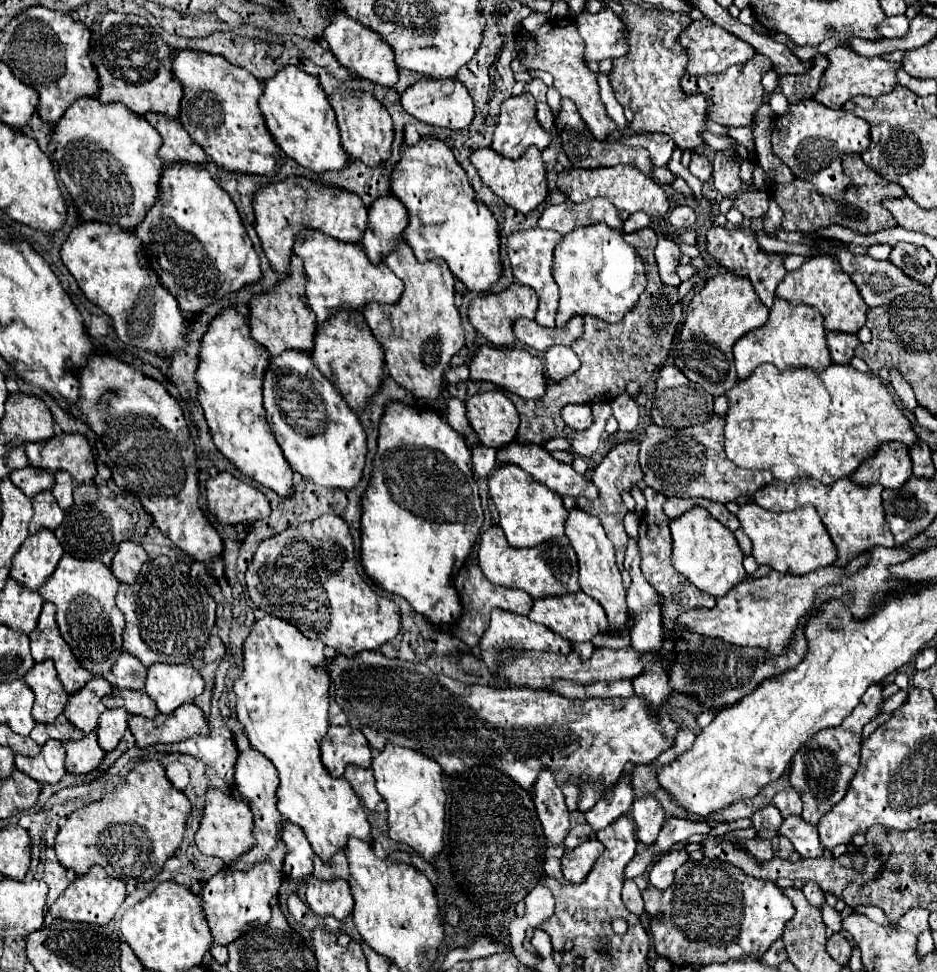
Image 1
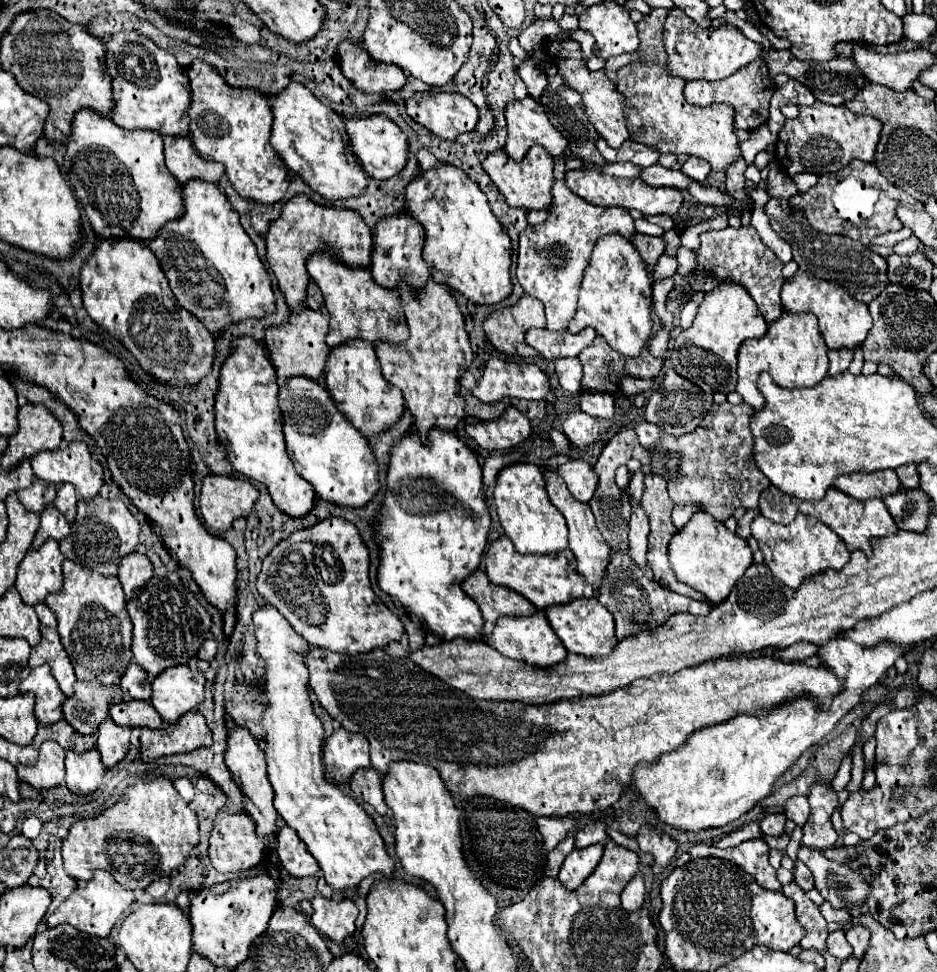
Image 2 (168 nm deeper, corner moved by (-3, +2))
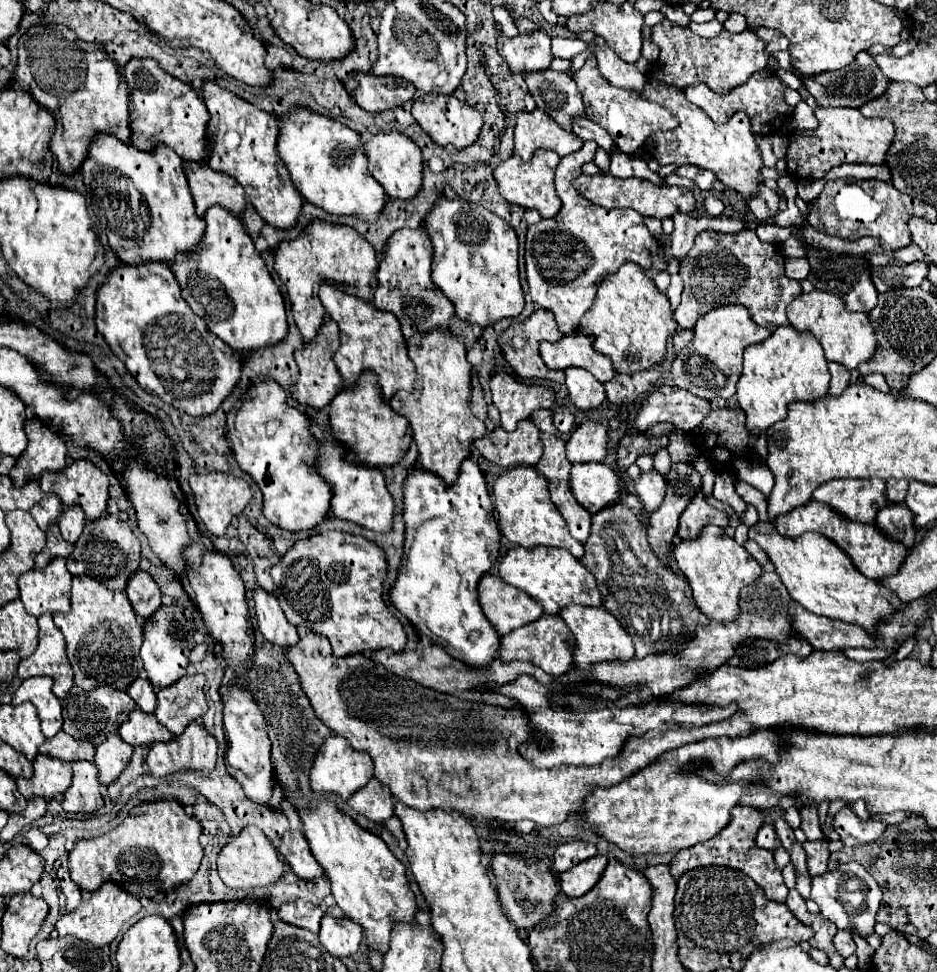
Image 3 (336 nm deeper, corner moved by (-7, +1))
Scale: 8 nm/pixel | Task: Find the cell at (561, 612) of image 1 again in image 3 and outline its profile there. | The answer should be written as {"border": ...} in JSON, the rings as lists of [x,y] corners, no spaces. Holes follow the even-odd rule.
{"border":[[[570,605],[568,609],[562,609],[560,617],[564,619],[566,627],[574,635],[574,663],[576,663],[576,667],[590,669],[590,665],[594,665],[594,663],[634,657],[634,645],[630,641],[630,635],[622,629],[622,625],[618,625],[618,619],[604,607]]]}

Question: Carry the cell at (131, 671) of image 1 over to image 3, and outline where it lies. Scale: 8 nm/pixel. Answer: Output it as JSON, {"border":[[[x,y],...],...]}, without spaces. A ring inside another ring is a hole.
{"border":[[[134,679],[130,683],[130,687],[126,687],[126,693],[136,701],[136,705],[144,711],[144,713],[154,713],[156,709],[156,691],[150,685],[148,679]]]}

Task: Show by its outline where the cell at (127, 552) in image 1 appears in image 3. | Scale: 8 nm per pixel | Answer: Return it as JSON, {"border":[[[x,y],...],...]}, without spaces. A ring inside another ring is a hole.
{"border":[[[138,569],[138,573],[134,573],[134,577],[130,577],[126,585],[126,595],[136,613],[140,613],[142,617],[150,617],[160,605],[162,591],[148,571]]]}

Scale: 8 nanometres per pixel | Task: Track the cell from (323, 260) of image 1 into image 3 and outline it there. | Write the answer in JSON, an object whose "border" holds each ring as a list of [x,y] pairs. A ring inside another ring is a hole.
{"border":[[[326,281],[320,285],[320,301],[326,313],[338,323],[340,329],[340,347],[334,353],[334,363],[342,373],[346,385],[354,385],[358,375],[370,369],[378,373],[386,399],[390,399],[400,389],[412,391],[416,381],[416,369],[406,353],[406,339],[402,337],[398,319],[392,317],[392,313],[380,311],[374,303],[348,295],[342,289],[338,289],[334,283],[326,283]]]}

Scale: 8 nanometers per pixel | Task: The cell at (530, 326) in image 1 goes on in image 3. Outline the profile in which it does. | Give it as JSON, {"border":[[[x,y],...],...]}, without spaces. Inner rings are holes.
{"border":[[[578,331],[562,337],[556,343],[542,341],[540,355],[550,369],[582,367],[582,369],[590,371],[600,383],[606,383],[616,375],[610,357],[598,353],[592,347],[592,337],[586,337]]]}

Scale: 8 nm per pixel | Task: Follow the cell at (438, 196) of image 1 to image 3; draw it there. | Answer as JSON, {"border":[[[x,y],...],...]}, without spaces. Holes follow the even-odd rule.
{"border":[[[442,195],[424,219],[424,227],[434,245],[432,281],[452,301],[460,319],[478,323],[480,327],[488,327],[498,319],[516,317],[524,309],[524,293],[518,279],[518,239],[514,229],[504,219],[498,219],[494,213],[490,213],[486,207],[478,203],[474,203],[474,209],[466,207],[470,207],[470,203],[460,197],[448,199],[446,195]]]}

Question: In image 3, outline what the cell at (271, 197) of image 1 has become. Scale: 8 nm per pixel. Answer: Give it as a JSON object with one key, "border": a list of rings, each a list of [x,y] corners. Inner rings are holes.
{"border":[[[314,219],[304,229],[304,235],[298,235],[292,241],[280,241],[274,251],[274,261],[274,269],[288,289],[294,321],[306,341],[316,335],[324,317],[322,303],[318,299],[318,287],[322,281],[334,281],[336,285],[354,287],[356,291],[352,291],[350,295],[362,297],[364,301],[372,301],[372,293],[378,285],[376,251],[362,235],[358,235],[358,231],[348,225],[334,225]]]}

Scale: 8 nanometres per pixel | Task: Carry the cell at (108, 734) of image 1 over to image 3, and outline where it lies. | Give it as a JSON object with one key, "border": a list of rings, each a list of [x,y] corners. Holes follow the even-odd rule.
{"border":[[[110,733],[110,737],[106,737],[106,741],[96,747],[94,763],[98,767],[100,783],[104,785],[114,783],[130,763],[132,751],[134,749],[130,749],[130,745],[126,745],[126,741],[118,737],[118,733]]]}

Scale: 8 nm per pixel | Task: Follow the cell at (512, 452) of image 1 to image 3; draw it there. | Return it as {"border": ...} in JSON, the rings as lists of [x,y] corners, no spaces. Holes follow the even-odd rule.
{"border":[[[578,463],[570,471],[570,489],[580,505],[596,513],[618,499],[618,473],[606,463]]]}

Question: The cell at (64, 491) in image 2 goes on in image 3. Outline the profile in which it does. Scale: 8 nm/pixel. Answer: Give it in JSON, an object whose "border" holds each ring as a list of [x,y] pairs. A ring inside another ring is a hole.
{"border":[[[72,505],[72,507],[66,507],[58,519],[58,527],[60,527],[60,533],[64,539],[76,543],[76,539],[80,537],[82,533],[82,527],[84,527],[84,513],[82,509],[78,509],[78,505]]]}

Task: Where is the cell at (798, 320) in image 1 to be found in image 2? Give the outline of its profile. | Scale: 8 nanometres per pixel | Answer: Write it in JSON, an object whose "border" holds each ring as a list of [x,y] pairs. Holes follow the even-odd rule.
{"border":[[[784,312],[774,324],[768,326],[764,338],[746,340],[738,350],[738,384],[736,392],[750,404],[754,410],[764,408],[764,396],[760,394],[756,382],[762,372],[768,372],[780,388],[808,388],[816,386],[828,374],[828,356],[826,344],[822,344],[822,334],[818,332],[818,320],[814,316],[802,312],[802,316],[794,316]]]}

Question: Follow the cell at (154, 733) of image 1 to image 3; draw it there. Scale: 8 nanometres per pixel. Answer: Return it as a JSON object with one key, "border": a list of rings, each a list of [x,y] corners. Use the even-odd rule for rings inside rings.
{"border":[[[190,723],[182,737],[168,743],[150,745],[146,763],[156,777],[170,775],[180,769],[214,769],[218,743],[202,725]]]}

